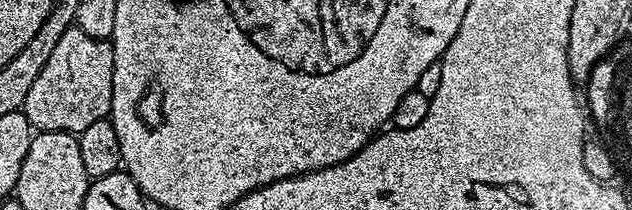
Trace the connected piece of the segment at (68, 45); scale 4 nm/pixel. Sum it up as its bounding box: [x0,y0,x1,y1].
[23,27,113,135]

